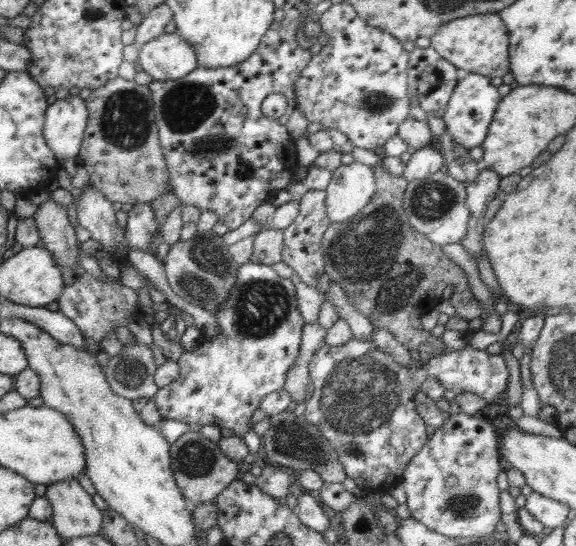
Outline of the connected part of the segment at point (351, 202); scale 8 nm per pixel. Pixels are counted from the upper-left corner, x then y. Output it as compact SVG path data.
M358 161L352 164L341 164L332 170L332 178L326 188L326 214L333 223L351 221L357 213L369 203L376 190L376 179L373 168Z

